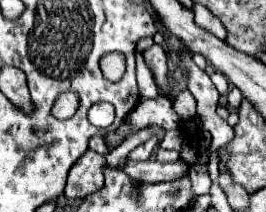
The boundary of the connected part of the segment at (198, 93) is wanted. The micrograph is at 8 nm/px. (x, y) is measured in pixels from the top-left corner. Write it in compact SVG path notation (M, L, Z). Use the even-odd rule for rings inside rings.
M181 55L181 67L187 71L187 89L191 91L191 95L197 101L197 119L201 129L209 131L213 141L210 144L210 160L208 162L208 172L212 181L217 182L219 178L219 167L217 162L217 149L225 147L227 141L233 139L233 131L231 127L219 119L219 115L215 113L217 103L219 103L219 93L215 89L215 85L211 83L209 75L205 71L201 71L191 55Z

